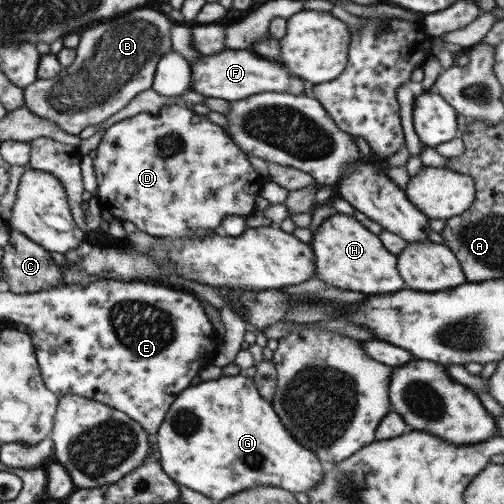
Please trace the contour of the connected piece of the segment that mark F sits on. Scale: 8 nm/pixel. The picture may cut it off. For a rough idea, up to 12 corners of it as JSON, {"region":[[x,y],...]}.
{"region":[[227,48],[190,64],[192,88],[236,101],[307,94],[282,64]]}

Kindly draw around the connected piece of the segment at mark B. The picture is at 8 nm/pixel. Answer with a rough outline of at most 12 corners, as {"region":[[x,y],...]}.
{"region":[[160,10],[82,30],[24,105],[74,138],[151,88],[172,51]]}

